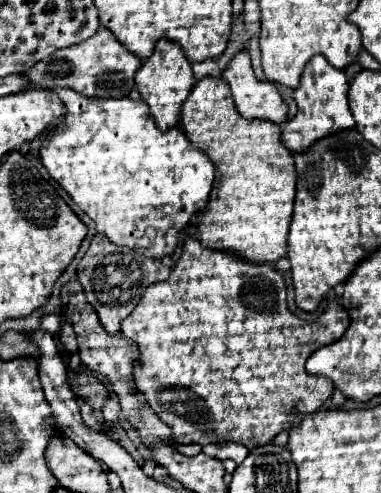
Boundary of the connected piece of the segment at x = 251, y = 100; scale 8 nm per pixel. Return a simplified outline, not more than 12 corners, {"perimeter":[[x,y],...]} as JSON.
{"perimeter":[[248,51],[222,73],[242,117],[288,121],[270,81],[258,81]]}

